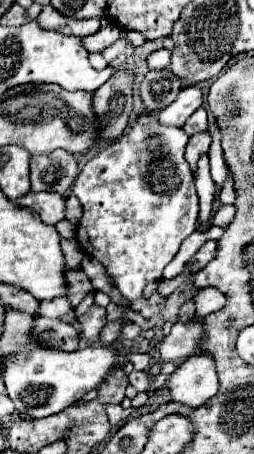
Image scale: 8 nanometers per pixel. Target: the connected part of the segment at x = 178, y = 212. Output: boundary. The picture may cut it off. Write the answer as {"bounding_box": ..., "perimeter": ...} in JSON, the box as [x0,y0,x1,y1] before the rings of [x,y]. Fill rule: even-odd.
{"bounding_box":[72,111,198,301],"perimeter":[[[142,111],[128,135],[103,147],[94,159],[84,165],[74,181],[72,191],[84,209],[76,241],[82,247],[92,247],[84,249],[84,253],[106,267],[114,285],[128,301],[140,299],[148,283],[162,279],[162,271],[176,257],[180,243],[196,229],[198,195],[194,189],[194,177],[184,159],[186,143],[188,135],[182,127],[162,125],[154,111]]]}

